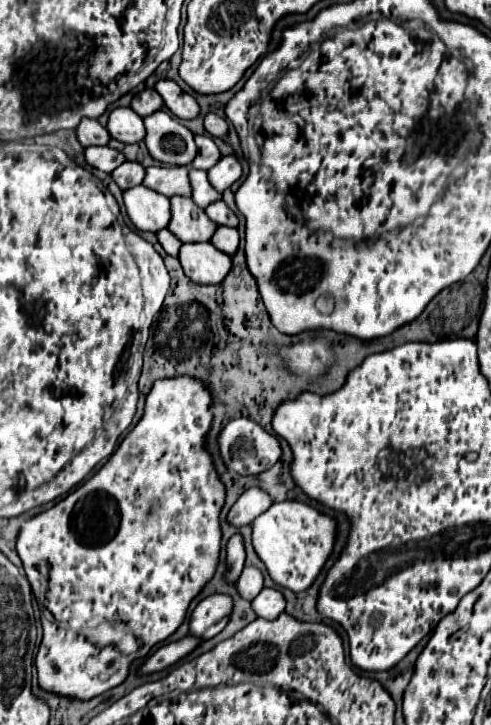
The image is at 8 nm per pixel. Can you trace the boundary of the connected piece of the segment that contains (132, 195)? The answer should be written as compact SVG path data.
M143 184L127 188L123 192L123 202L137 230L157 232L169 224L169 198Z

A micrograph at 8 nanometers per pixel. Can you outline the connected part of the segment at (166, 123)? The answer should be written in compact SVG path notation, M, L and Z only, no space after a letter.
M159 110L143 118L147 134L145 146L149 154L173 166L189 166L197 154L197 146L193 142L191 130L187 130L179 120L175 120L169 112Z

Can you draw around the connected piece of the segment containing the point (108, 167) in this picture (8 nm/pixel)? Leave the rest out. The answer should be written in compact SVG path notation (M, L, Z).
M89 146L85 148L85 160L89 166L111 174L119 164L125 162L125 156L109 146Z

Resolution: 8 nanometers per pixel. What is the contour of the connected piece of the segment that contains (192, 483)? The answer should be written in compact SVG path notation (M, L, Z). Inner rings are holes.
M189 376L157 380L147 394L143 418L107 464L53 508L21 524L17 552L23 564L33 564L33 568L41 560L51 564L51 580L45 592L47 614L41 616L43 640L35 658L41 688L89 700L121 684L135 658L147 656L157 642L179 628L189 602L213 576L221 550L219 512L225 502L225 486L203 448L203 438L213 420L209 406L211 396L199 380ZM101 622L129 626L141 650L129 656L121 656L115 648L99 650L89 642L85 630L97 628Z

